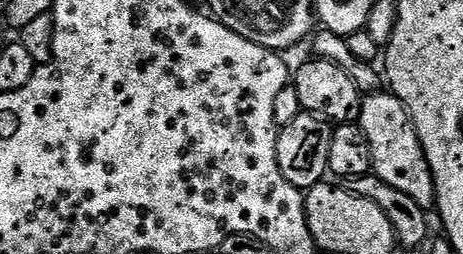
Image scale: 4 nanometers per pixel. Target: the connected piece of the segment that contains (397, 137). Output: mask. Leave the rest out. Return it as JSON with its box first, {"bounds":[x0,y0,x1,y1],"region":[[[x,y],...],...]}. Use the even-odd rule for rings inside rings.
{"bounds":[359,93,437,209],"region":[[[369,93],[361,101],[359,126],[371,145],[373,171],[387,185],[407,193],[411,201],[429,209],[436,204],[437,194],[433,191],[433,174],[425,160],[421,142],[413,123],[409,120],[409,110],[392,93]]]}

